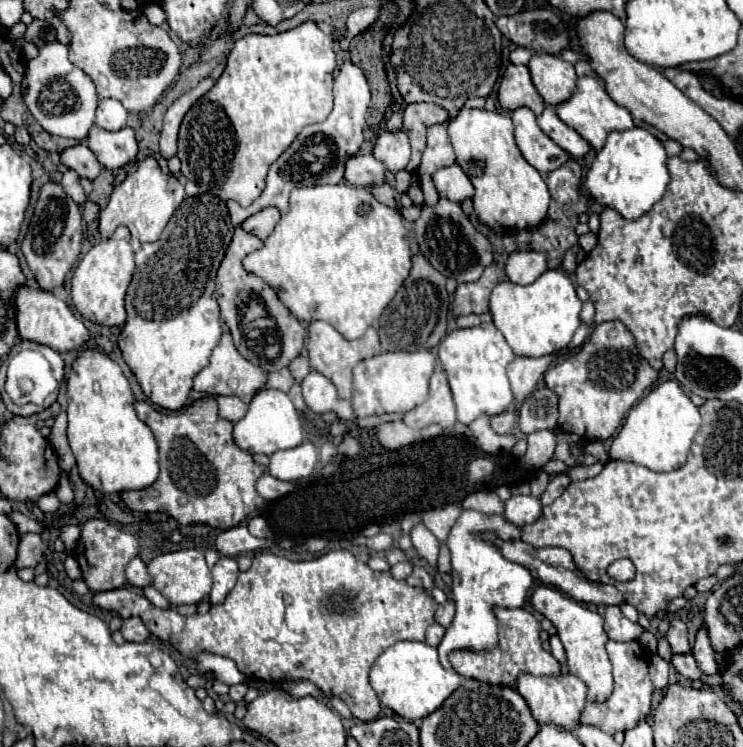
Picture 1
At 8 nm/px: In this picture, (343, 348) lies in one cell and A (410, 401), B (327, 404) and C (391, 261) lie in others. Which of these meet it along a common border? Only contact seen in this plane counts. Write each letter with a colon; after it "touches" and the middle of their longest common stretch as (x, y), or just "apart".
A: touches (355, 366)
B: touches (332, 384)
C: touches (339, 332)

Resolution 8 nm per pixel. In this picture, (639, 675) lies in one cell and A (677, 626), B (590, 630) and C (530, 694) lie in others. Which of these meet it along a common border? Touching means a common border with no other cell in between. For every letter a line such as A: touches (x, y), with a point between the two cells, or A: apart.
A: apart
B: touches (612, 676)
C: touches (581, 712)

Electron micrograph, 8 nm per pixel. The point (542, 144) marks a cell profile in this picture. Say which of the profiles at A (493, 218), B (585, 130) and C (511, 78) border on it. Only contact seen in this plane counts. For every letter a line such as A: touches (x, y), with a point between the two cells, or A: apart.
A: touches (520, 149)
B: apart
C: touches (527, 107)

